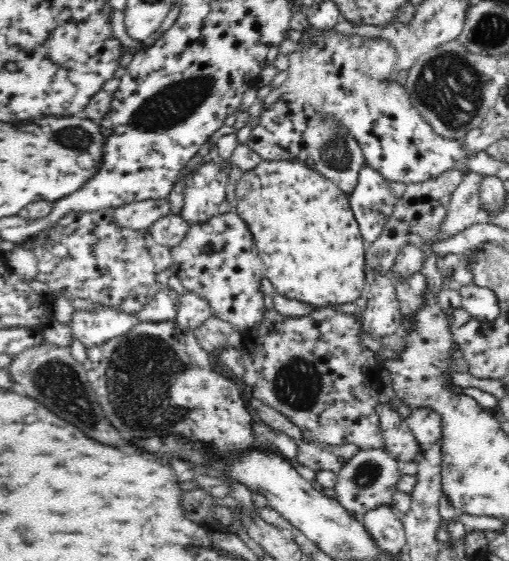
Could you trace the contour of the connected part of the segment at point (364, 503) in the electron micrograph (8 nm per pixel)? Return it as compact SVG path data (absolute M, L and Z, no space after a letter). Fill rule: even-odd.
M360 449L338 472L336 500L349 513L364 516L380 506L391 505L396 494L396 482L402 478L402 462L398 461L386 449Z

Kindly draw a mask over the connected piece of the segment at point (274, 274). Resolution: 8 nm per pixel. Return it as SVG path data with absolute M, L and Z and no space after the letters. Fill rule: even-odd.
M298 159L292 160L277 160L277 161L262 161L252 170L245 171L241 178L237 180L235 185L235 199L233 203L234 212L238 213L249 227L251 234L254 235L255 245L263 261L263 266L266 268L266 277L269 278L276 294L283 295L287 299L297 300L309 304L314 309L332 307L334 305L342 305L354 303L358 298L363 297L365 276L365 242L359 230L356 217L349 203L349 194L340 190L337 184L324 178L317 170L308 166L305 162L300 162Z

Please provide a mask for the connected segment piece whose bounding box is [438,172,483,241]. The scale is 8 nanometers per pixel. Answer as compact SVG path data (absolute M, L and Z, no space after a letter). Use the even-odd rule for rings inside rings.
M468 172L452 192L446 218L438 234L440 241L456 236L473 224L477 224L476 216L481 209L479 184L482 177L482 174Z

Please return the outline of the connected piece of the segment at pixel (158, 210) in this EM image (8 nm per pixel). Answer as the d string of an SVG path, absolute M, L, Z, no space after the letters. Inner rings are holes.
M168 198L143 200L114 208L114 216L118 225L133 230L148 229L162 216L170 214Z

